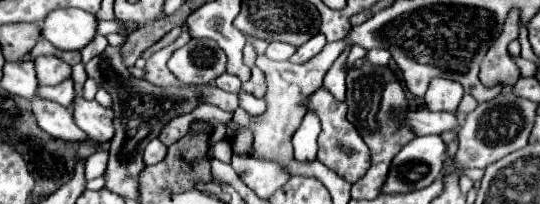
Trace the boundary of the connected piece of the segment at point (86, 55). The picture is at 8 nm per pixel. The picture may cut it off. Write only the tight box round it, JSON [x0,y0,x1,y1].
[80,36,108,64]

